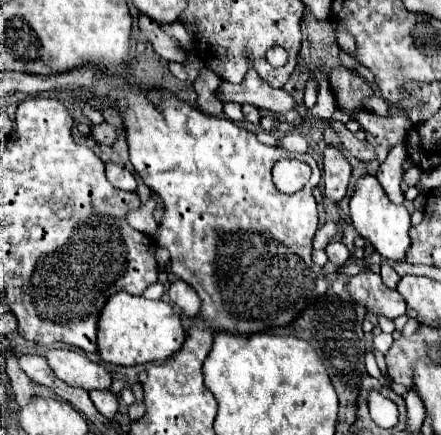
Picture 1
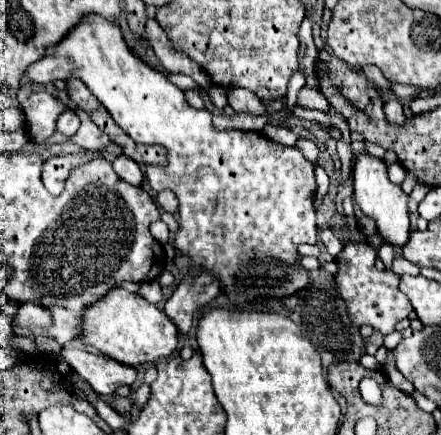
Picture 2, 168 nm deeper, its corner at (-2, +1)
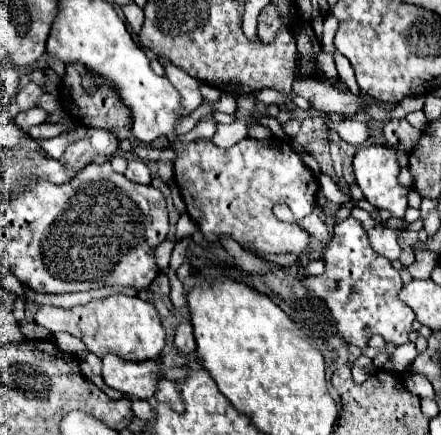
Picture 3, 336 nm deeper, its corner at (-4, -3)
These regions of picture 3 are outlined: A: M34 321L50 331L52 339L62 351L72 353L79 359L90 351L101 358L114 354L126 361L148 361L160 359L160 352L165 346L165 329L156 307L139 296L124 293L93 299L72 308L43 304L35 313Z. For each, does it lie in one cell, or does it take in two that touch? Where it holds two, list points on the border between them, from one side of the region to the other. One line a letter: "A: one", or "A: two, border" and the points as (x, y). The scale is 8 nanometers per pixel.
A: two, border (53, 335), (60, 330), (69, 332), (77, 336), (89, 350)

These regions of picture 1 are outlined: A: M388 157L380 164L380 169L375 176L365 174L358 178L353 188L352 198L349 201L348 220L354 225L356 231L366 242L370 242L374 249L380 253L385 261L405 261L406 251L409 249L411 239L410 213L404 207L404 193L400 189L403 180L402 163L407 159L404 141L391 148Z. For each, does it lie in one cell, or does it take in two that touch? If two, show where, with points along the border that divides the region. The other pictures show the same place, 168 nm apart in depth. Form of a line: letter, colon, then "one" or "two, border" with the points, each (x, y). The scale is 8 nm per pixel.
A: two, border (375, 175), (387, 197), (393, 203), (401, 205)

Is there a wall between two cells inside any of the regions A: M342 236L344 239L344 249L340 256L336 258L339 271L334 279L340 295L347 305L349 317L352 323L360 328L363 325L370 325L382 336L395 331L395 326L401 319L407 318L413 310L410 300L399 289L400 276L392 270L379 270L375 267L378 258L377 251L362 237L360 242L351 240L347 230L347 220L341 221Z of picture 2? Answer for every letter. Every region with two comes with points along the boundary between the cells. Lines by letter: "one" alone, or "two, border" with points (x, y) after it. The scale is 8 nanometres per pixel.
A: one

